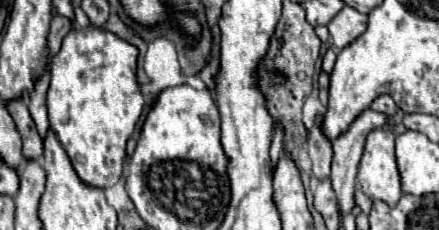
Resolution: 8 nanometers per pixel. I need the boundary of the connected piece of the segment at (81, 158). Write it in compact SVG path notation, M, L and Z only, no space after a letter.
M89 27L71 29L63 39L61 51L51 59L51 85L47 91L49 123L79 179L89 187L107 189L123 177L125 145L135 133L145 107L135 79L137 55L139 51L117 35Z

